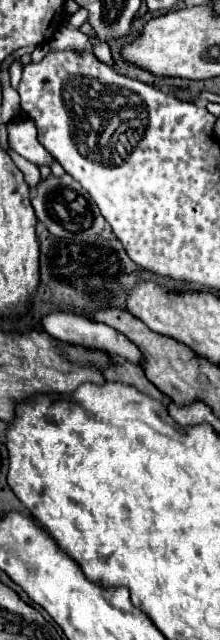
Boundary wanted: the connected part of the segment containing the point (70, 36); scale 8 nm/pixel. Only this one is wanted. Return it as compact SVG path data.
M60 28L56 32L56 36L52 36L50 40L50 50L52 52L64 52L64 50L72 50L72 52L92 52L92 42L90 36L82 34L76 28Z

